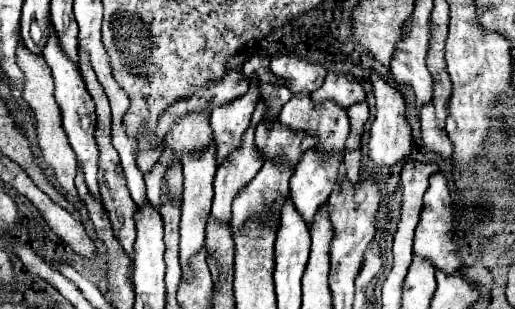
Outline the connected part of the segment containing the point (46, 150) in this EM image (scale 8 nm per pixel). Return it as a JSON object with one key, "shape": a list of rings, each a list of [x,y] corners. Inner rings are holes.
{"shape":[[[20,42],[20,52],[16,52],[16,62],[24,74],[24,90],[22,90],[22,98],[30,104],[30,108],[34,110],[34,118],[36,118],[36,132],[38,132],[38,144],[42,148],[42,156],[46,160],[46,164],[54,170],[56,180],[62,188],[62,192],[74,200],[78,196],[76,188],[74,188],[74,176],[76,176],[76,154],[72,152],[72,146],[68,144],[68,136],[64,136],[64,128],[60,124],[60,106],[56,104],[54,98],[54,80],[50,74],[50,68],[44,60],[44,56],[32,56],[32,52],[28,52],[28,48],[24,48],[24,42]]]}

